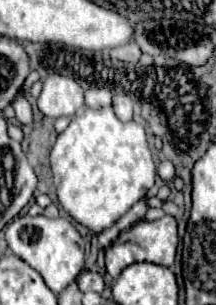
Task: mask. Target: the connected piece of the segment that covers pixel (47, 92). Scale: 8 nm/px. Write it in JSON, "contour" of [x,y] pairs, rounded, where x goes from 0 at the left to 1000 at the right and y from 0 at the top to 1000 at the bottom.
{"contour":[[[245,243],[199,269],[171,348],[218,387],[338,380],[366,354],[384,354],[384,289],[338,256]]]}

